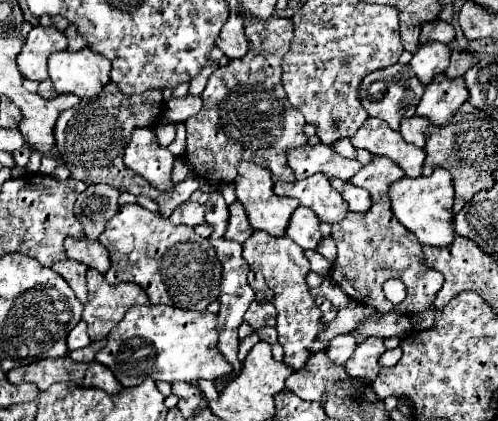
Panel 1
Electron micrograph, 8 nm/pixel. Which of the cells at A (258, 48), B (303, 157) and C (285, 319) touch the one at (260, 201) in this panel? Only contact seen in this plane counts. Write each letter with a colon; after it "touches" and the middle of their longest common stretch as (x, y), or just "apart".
A: touches (255, 163)
B: apart
C: touches (270, 234)

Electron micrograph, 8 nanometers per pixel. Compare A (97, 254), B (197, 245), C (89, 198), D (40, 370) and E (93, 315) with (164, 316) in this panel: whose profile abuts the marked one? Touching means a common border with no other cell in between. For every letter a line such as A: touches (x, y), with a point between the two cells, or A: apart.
A: apart
B: touches (177, 307)
C: apart
D: touches (111, 371)
E: touches (123, 316)

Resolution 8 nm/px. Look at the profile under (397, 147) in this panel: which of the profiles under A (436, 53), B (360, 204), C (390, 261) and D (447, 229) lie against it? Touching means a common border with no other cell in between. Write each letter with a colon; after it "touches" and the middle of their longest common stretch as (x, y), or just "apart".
A: apart
B: apart
C: touches (392, 162)
D: touches (413, 177)

